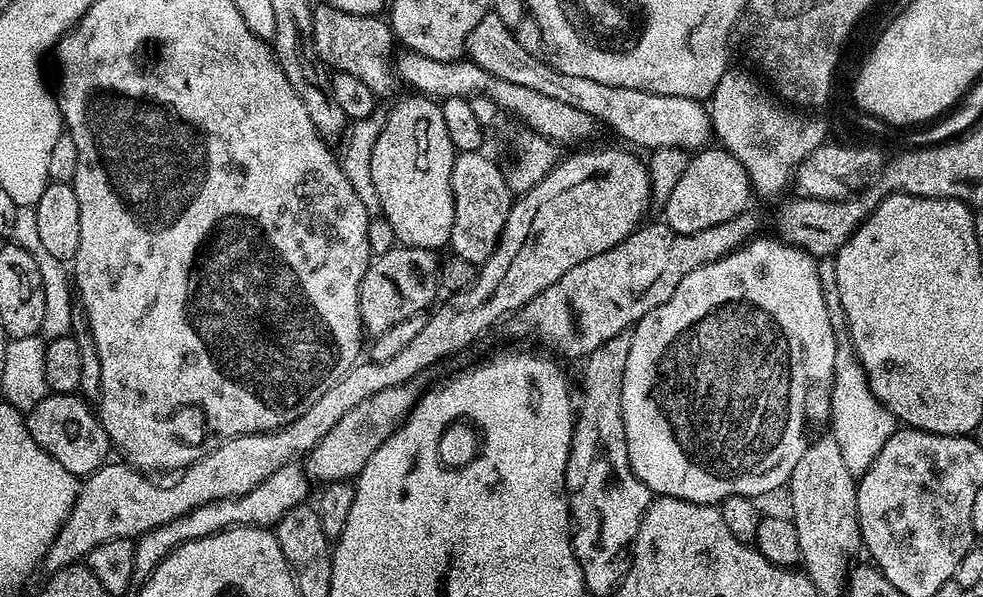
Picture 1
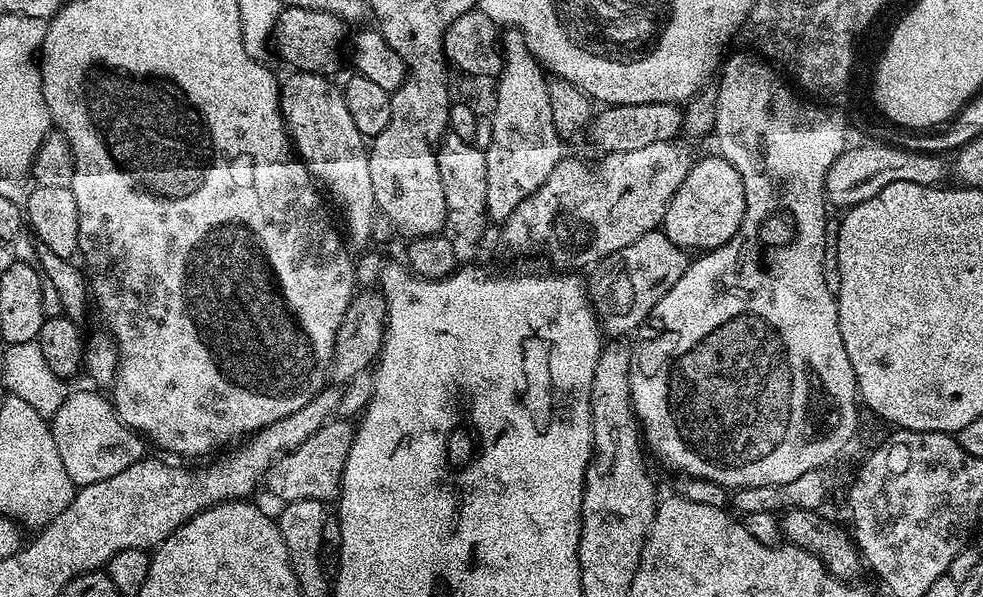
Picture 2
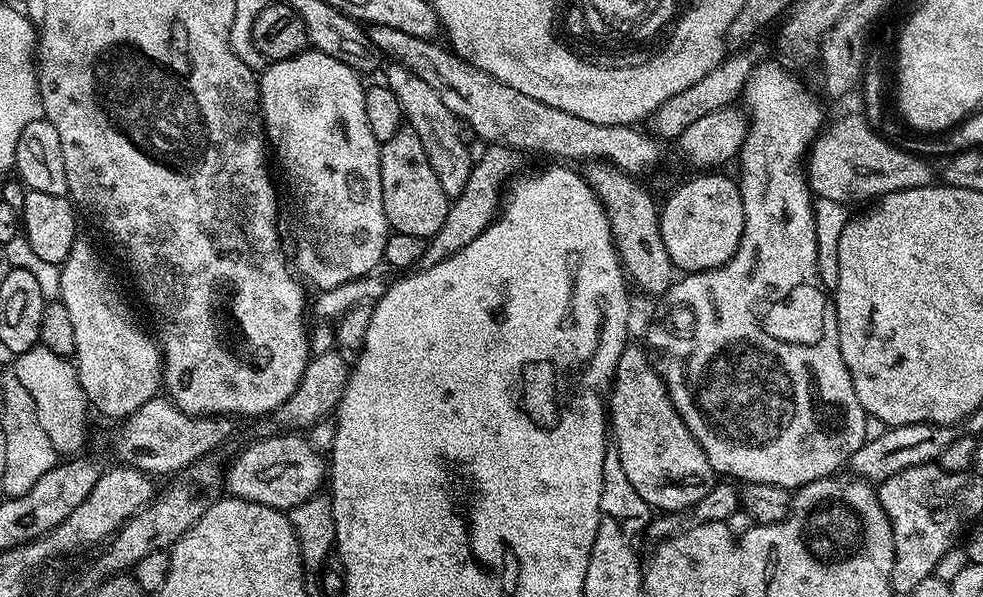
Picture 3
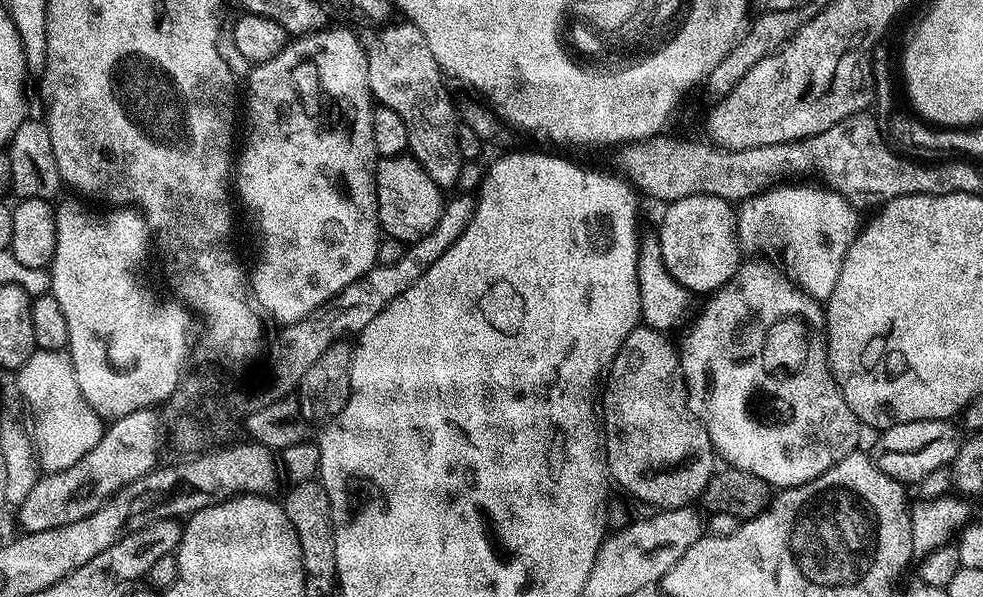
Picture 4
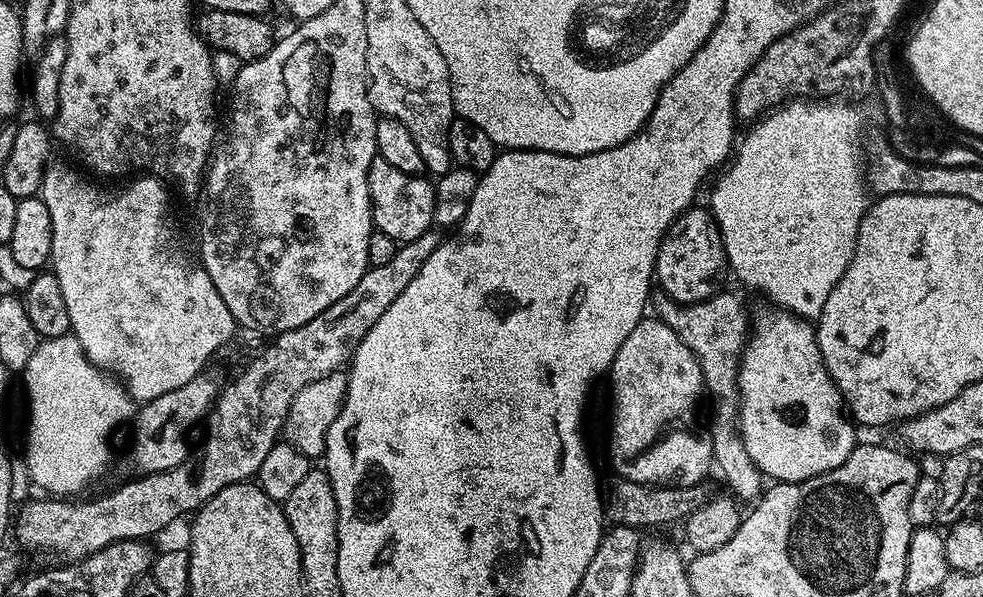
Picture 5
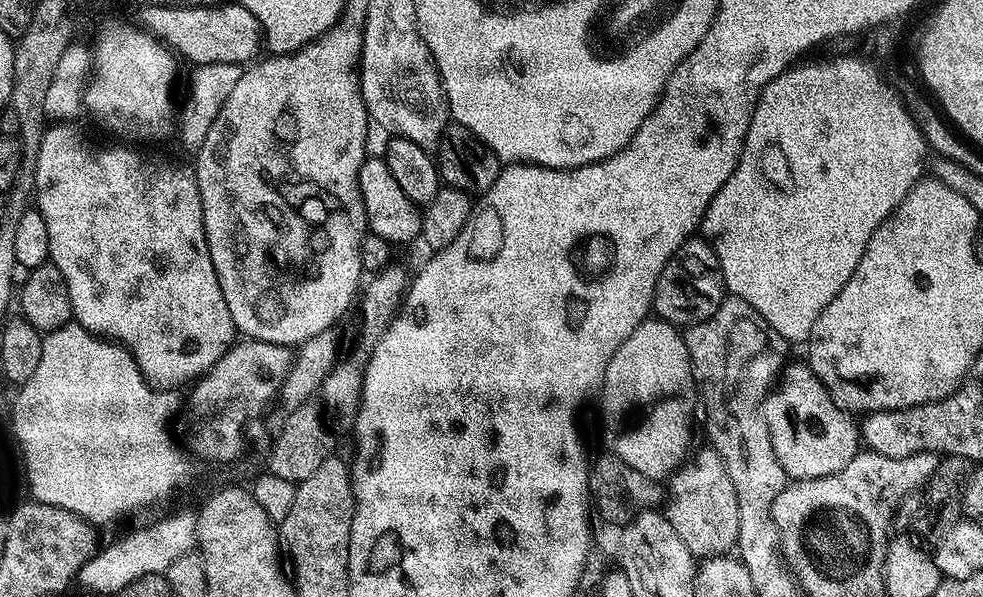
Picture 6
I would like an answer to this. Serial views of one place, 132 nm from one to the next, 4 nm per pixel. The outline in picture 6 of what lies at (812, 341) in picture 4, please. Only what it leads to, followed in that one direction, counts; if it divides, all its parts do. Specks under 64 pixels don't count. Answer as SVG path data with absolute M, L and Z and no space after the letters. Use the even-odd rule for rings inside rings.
M803 365L791 368L783 375L783 383L768 393L762 409L771 430L775 454L792 480L834 474L842 470L842 466L846 466L861 447L862 436L857 421L855 424L852 421L855 419L833 402L826 386L822 386L811 368Z

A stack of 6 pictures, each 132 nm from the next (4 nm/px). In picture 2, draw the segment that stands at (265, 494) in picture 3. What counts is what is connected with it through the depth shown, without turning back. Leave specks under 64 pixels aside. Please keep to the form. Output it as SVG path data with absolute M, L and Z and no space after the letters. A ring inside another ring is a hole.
M333 418L318 429L292 452L280 456L272 464L266 477L266 488L280 499L335 501L340 494L340 483L346 466L346 458L352 445L353 425L344 418Z

